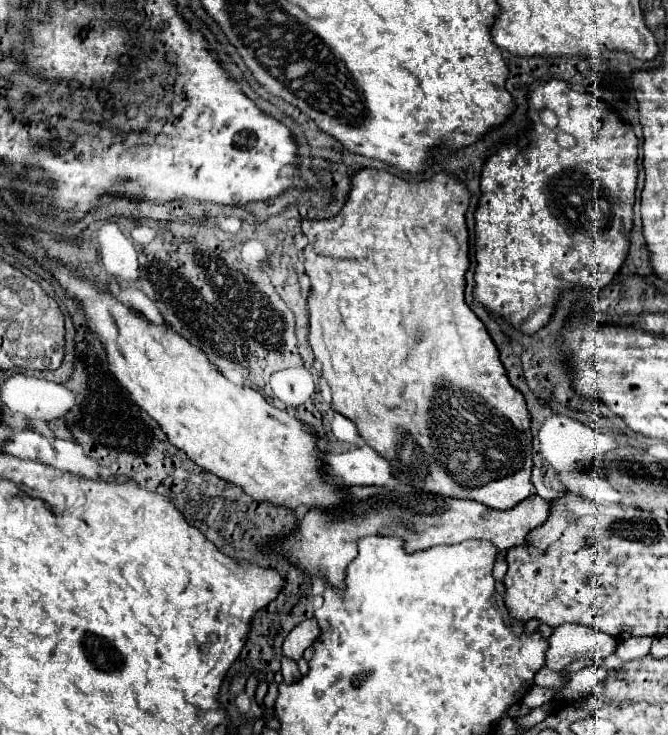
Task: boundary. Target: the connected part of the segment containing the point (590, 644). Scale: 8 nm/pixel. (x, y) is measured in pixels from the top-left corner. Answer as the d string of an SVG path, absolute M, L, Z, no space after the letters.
M564 624L555 628L547 638L549 648L545 652L545 664L553 670L573 663L577 659L605 658L613 654L618 641L609 634L589 626Z

